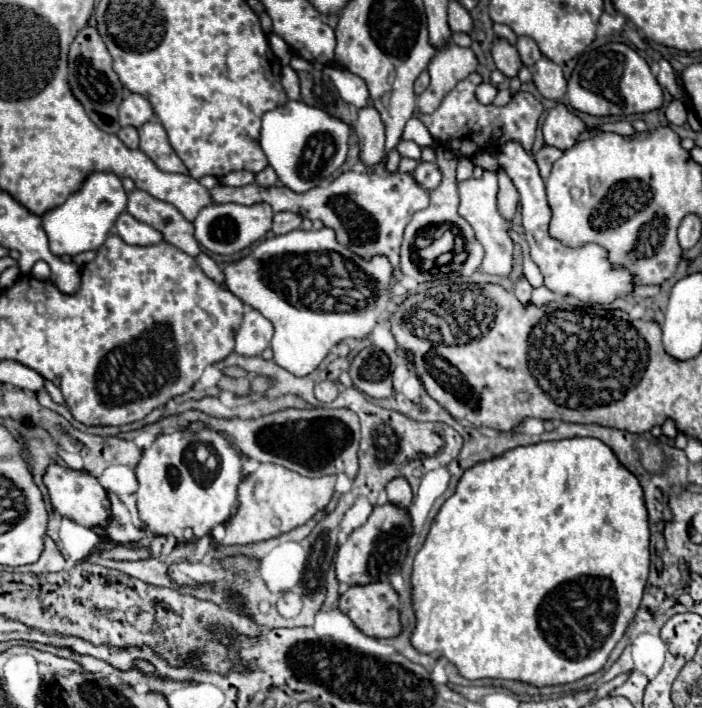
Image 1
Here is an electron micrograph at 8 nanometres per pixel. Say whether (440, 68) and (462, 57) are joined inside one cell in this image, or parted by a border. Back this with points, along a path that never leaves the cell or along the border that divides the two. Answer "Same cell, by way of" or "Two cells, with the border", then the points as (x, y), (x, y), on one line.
Same cell, by way of (453, 64)

